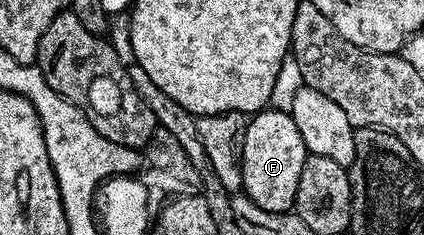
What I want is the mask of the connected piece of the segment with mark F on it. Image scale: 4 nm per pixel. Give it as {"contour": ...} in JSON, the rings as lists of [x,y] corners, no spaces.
{"contour":[[[264,108],[248,121],[243,145],[243,189],[242,193],[265,208],[265,212],[286,214],[295,205],[297,180],[301,180],[301,168],[309,151],[297,124],[293,124],[286,110]]]}

